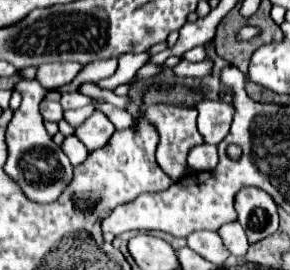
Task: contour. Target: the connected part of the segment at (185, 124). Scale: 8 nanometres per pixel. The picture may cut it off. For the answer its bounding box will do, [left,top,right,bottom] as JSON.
[147,106,203,180]

